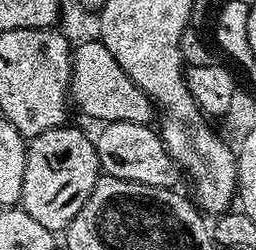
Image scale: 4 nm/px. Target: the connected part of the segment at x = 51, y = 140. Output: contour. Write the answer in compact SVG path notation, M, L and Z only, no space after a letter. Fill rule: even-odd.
M65 125L41 135L31 136L26 143L26 174L22 177L19 206L46 229L63 232L86 205L96 180L101 178L96 144L84 131Z

